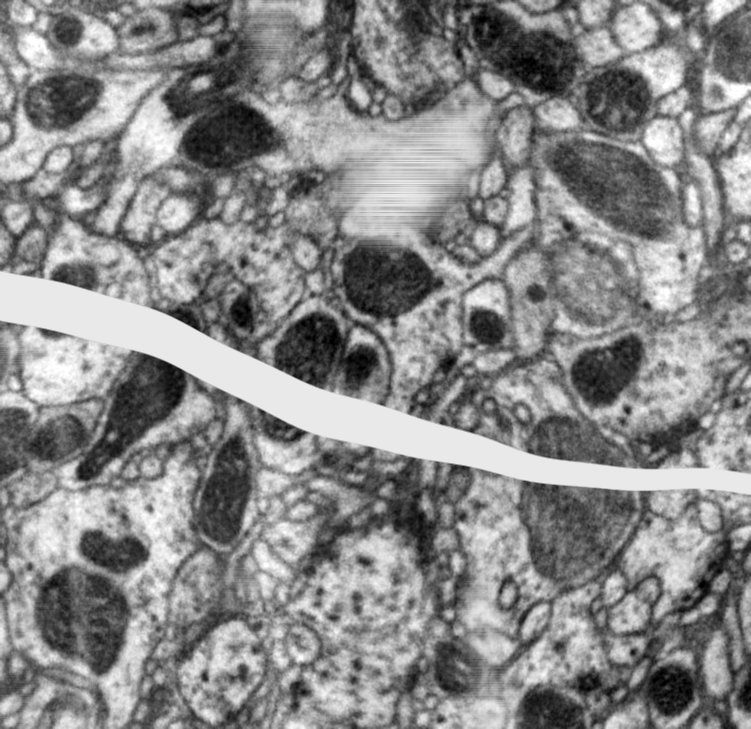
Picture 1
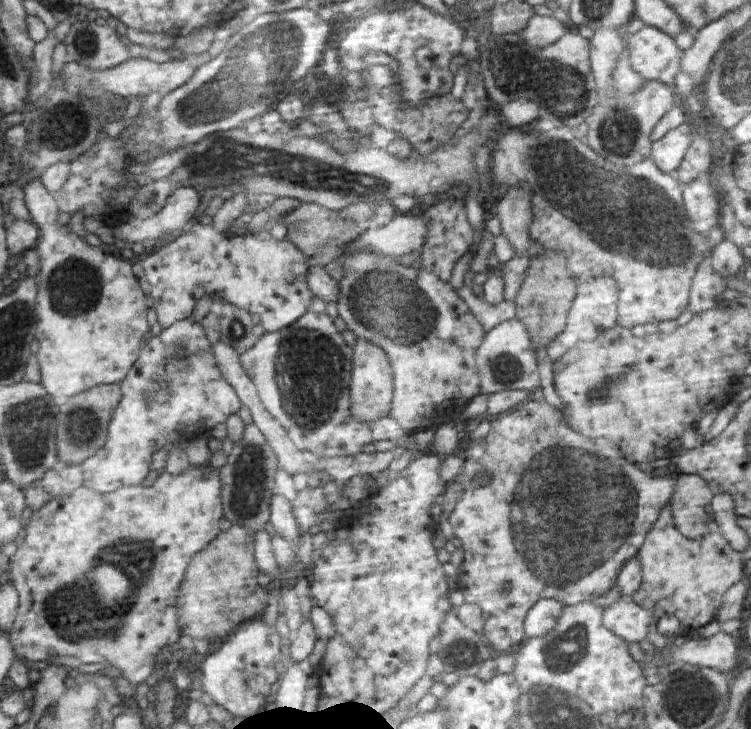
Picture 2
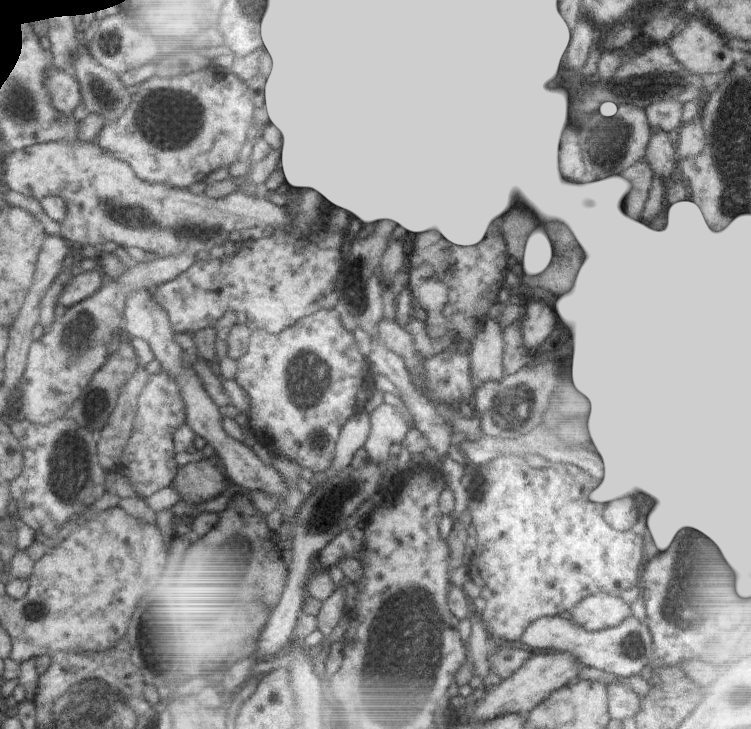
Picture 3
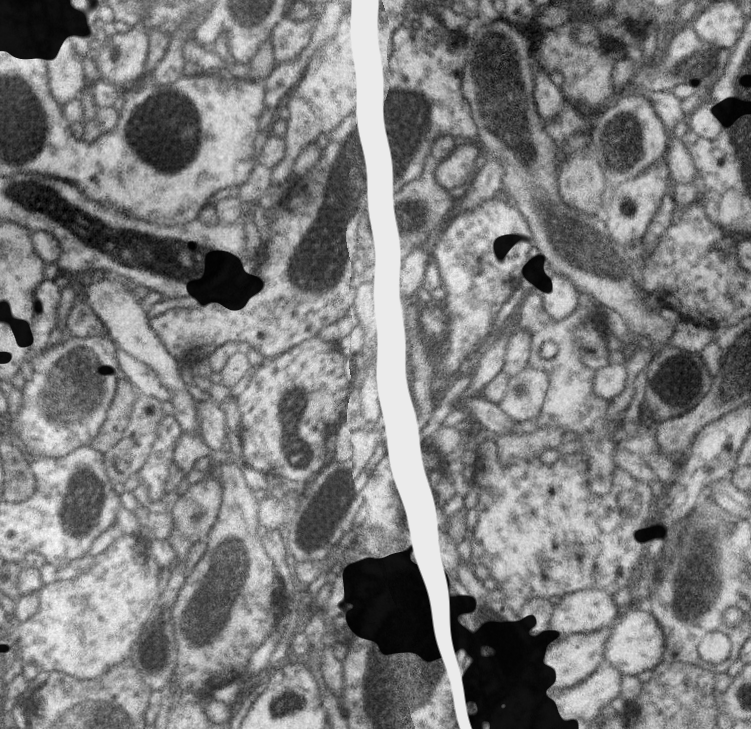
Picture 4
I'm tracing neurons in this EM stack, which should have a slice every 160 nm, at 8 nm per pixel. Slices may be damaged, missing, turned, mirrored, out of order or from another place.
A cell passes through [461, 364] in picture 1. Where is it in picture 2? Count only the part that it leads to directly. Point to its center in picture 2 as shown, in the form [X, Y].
[506, 360]

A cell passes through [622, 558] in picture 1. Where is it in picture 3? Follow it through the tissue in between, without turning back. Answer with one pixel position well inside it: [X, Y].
[699, 573]

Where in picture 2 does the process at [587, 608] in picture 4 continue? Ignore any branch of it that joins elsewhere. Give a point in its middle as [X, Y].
[629, 621]

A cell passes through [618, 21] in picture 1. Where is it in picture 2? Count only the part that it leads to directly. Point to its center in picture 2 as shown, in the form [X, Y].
[656, 57]

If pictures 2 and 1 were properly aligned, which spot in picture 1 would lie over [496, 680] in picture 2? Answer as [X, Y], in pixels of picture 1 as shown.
[503, 702]

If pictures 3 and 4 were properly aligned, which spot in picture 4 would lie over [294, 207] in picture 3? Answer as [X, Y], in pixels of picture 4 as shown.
[300, 230]

